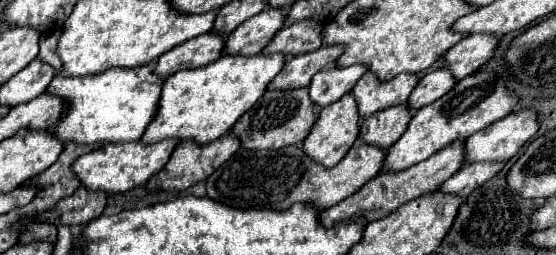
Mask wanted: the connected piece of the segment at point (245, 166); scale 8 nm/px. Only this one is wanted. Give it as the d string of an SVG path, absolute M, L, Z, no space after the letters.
M355 142L345 158L333 166L323 168L311 162L299 146L285 146L281 150L237 150L221 168L217 168L207 180L207 196L231 208L263 208L283 212L293 204L313 204L313 208L325 210L343 198L357 192L365 182L379 174L385 150L369 144Z

